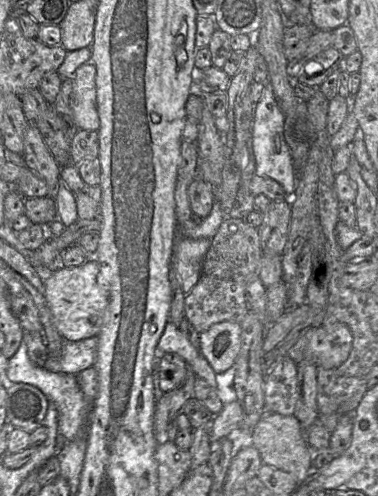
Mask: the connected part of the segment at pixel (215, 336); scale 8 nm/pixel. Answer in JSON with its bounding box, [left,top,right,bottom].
[199,322,241,374]

